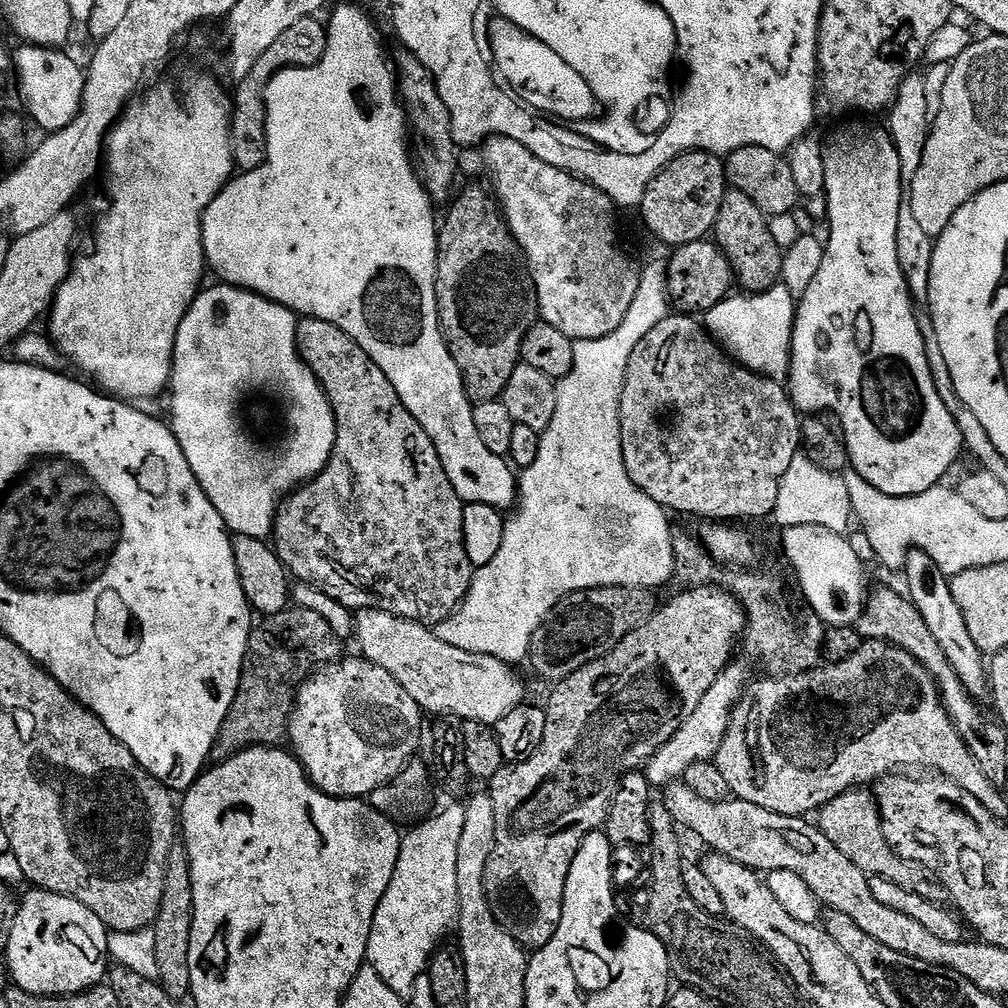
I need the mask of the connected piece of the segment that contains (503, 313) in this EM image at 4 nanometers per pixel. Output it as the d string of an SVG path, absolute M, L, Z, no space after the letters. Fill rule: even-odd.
M468 188L451 201L452 209L439 225L436 245L436 305L440 329L444 331L444 341L462 374L464 389L473 405L503 397L510 374L514 374L517 364L521 363L522 338L526 338L530 326L538 323L536 287L524 251L504 221L495 195L484 188Z

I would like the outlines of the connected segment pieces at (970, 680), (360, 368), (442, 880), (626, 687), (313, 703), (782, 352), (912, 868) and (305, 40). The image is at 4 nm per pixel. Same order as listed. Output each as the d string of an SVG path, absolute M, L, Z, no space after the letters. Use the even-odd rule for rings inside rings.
M914 548L908 553L906 562L902 569L904 580L908 583L906 595L912 601L913 606L922 614L922 619L926 622L926 627L930 634L934 634L934 639L938 641L938 646L942 646L942 654L950 658L950 666L962 678L966 690L970 695L980 698L986 692L986 664L982 661L982 654L978 646L974 646L974 638L970 638L970 630L966 626L966 620L962 618L962 610L954 602L954 594L949 577L944 575L938 562L930 558L920 548Z
M304 318L296 326L296 345L301 358L308 364L308 369L323 386L330 406L334 410L336 441L332 456L325 468L320 471L319 476L291 493L276 513L274 547L278 558L299 583L309 584L322 590L322 594L334 598L334 602L338 602L350 610L369 608L370 610L382 610L386 614L394 614L398 618L416 620L425 626L441 624L446 617L452 615L464 603L466 594L472 585L474 569L466 554L466 542L462 530L465 503L450 486L450 478L446 478L446 470L438 458L438 450L434 450L434 442L430 442L426 430L422 430L422 426L414 418L414 414L410 414L410 410L406 410L406 406L402 402L402 398L398 398L398 390L394 390L390 378L386 378L386 374L382 374L382 370L372 361L370 354L366 354L366 350L362 350L362 346L358 346L358 342L354 342L354 338L350 338L350 334L338 330L338 326L334 326L330 322Z
M452 802L449 808L440 813L429 815L419 821L411 829L412 832L400 842L398 866L394 866L394 878L390 886L386 886L386 894L378 902L378 910L374 914L374 922L370 930L367 963L394 990L394 994L411 997L418 978L425 975L428 964L437 948L445 943L448 931L457 927L460 918L460 899L458 898L458 842L462 838L462 826L466 826L466 810L464 804Z
M705 586L702 588L689 587L680 590L669 604L661 603L653 612L652 617L642 626L636 627L614 648L600 659L588 663L581 670L559 681L544 708L546 714L546 734L542 738L542 746L538 746L536 753L529 760L523 760L521 764L505 766L498 770L498 774L490 782L490 795L494 802L494 850L488 856L486 870L484 871L484 893L488 899L490 910L494 918L521 944L525 950L535 950L546 946L550 938L558 930L558 922L562 922L562 906L566 894L566 878L570 874L570 866L574 862L574 854L582 846L582 842L591 832L603 829L608 819L608 811L612 805L614 794L627 772L638 772L647 769L654 754L698 710L698 702L706 698L706 690L714 686L714 682L724 672L729 664L733 663L732 651L738 648L744 635L744 629L748 627L748 615L740 601L731 592L720 586Z
M355 655L313 671L296 690L296 703L288 723L291 751L304 767L312 785L328 796L341 798L371 797L374 790L389 784L420 748L422 710L418 702L414 702L414 698L410 698L400 683L382 670L382 666L364 659L363 655Z
M782 286L755 294L729 295L706 313L706 327L713 340L743 368L770 380L787 381L792 365L792 331L797 301Z
M857 786L843 792L841 796L819 809L819 816L820 831L824 832L826 838L830 838L830 842L834 842L834 846L838 846L838 850L842 850L842 854L846 854L846 858L850 858L850 862L854 862L854 866L858 866L858 870L862 870L868 877L886 878L886 882L894 882L894 886L902 886L906 890L917 892L927 900L938 896L940 890L934 883L932 873L916 861L899 856L890 846L890 842L886 842L886 834L880 825L876 797L871 791Z
M316 16L302 18L302 22L294 22L290 30L285 30L270 50L254 62L254 66L246 75L239 77L240 85L234 92L232 105L232 162L241 173L254 170L264 164L268 157L268 135L266 134L266 102L264 91L266 86L279 72L287 68L309 68L314 66L326 54L328 45L328 29L323 23L319 24Z

